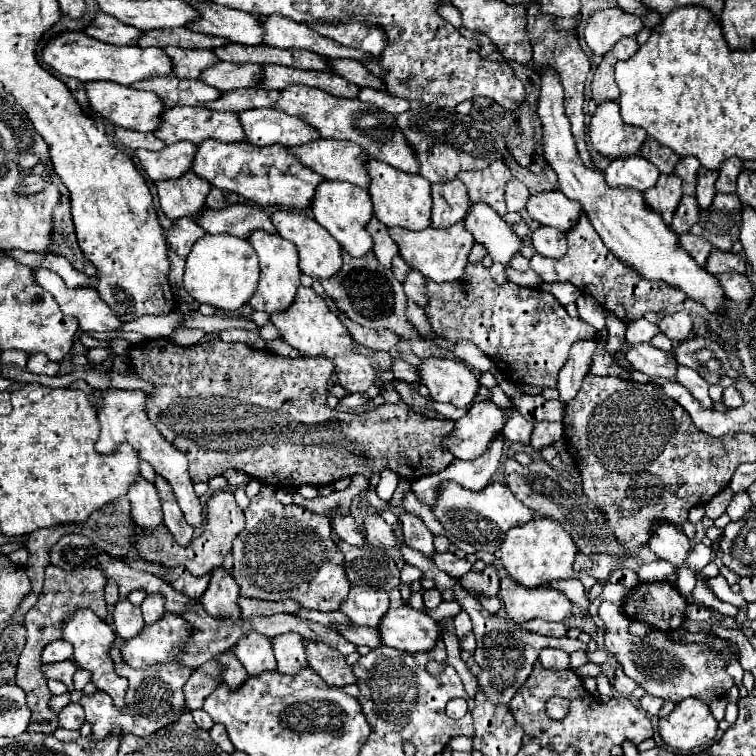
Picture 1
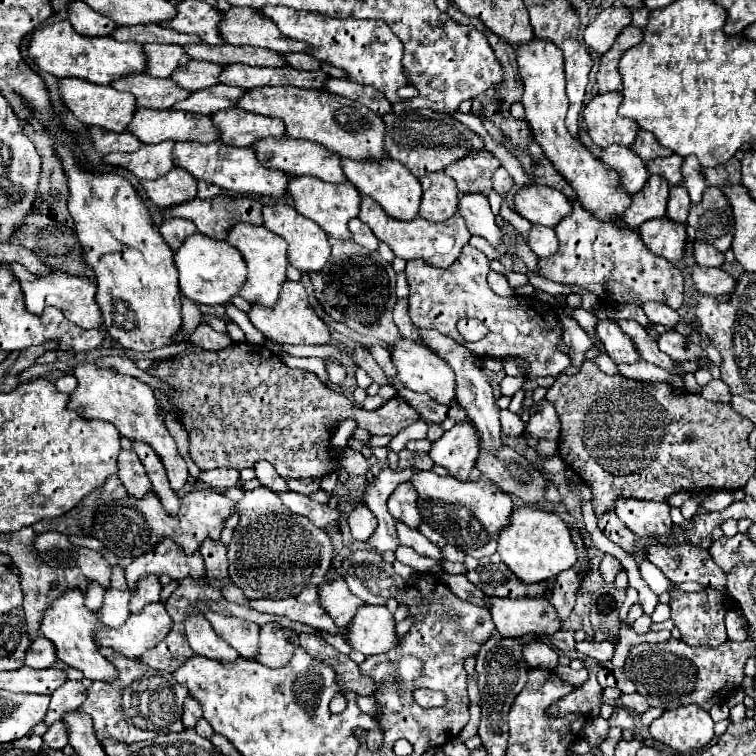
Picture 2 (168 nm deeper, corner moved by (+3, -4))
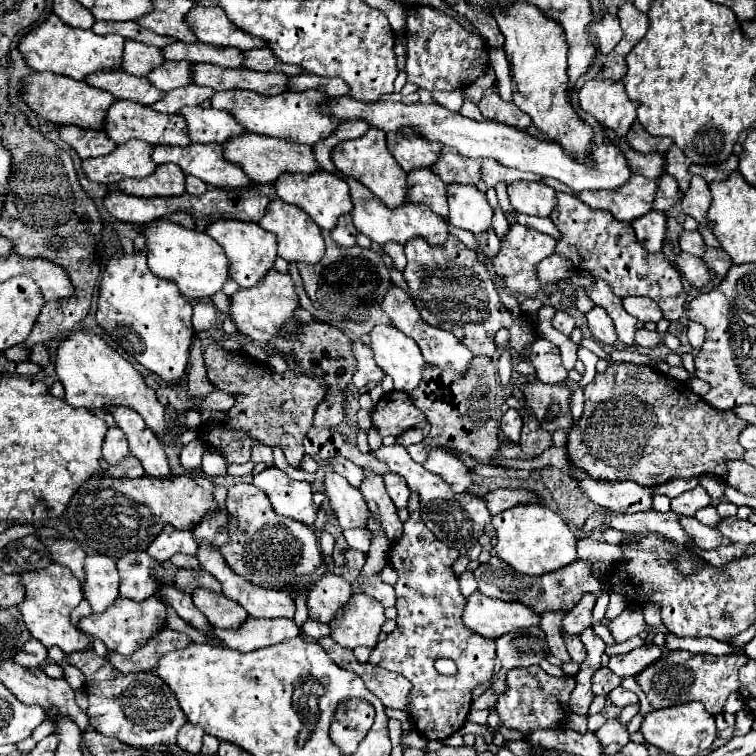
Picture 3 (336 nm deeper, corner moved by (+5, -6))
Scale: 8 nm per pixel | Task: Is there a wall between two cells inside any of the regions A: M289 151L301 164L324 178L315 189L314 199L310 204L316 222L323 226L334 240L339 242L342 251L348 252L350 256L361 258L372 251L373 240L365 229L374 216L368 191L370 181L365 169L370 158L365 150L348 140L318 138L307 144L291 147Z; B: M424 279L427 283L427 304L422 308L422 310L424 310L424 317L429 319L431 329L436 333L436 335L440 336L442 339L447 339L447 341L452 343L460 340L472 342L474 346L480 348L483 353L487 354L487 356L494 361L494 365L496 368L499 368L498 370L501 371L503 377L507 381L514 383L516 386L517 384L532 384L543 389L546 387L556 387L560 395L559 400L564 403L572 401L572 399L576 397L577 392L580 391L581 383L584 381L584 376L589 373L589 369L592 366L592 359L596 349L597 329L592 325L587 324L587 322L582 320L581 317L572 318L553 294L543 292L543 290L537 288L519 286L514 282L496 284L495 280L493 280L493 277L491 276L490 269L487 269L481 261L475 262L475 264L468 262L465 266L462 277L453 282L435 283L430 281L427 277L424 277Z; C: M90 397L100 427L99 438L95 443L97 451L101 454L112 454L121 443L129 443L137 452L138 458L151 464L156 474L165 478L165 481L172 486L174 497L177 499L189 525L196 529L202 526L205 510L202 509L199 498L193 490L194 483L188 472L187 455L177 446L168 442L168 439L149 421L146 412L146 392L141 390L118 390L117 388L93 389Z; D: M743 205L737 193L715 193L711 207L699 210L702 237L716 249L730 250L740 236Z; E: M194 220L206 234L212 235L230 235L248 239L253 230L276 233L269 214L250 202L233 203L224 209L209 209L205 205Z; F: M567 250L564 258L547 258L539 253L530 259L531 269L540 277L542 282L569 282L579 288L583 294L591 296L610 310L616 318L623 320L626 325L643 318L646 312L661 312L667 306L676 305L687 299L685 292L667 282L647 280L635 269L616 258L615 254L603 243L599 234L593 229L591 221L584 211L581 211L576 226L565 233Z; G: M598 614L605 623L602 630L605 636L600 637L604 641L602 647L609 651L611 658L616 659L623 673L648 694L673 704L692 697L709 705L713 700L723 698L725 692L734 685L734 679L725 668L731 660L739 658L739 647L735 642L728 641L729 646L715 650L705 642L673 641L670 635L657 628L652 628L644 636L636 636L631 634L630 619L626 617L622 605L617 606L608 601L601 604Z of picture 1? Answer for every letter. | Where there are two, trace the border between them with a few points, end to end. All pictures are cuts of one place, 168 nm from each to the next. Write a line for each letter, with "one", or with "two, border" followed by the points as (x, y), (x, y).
A: two, border (324, 179), (350, 181), (367, 189)
B: two, border (595, 341), (577, 340), (571, 346), (567, 360), (557, 375), (556, 386)
C: one
D: one
E: one
F: one
G: one

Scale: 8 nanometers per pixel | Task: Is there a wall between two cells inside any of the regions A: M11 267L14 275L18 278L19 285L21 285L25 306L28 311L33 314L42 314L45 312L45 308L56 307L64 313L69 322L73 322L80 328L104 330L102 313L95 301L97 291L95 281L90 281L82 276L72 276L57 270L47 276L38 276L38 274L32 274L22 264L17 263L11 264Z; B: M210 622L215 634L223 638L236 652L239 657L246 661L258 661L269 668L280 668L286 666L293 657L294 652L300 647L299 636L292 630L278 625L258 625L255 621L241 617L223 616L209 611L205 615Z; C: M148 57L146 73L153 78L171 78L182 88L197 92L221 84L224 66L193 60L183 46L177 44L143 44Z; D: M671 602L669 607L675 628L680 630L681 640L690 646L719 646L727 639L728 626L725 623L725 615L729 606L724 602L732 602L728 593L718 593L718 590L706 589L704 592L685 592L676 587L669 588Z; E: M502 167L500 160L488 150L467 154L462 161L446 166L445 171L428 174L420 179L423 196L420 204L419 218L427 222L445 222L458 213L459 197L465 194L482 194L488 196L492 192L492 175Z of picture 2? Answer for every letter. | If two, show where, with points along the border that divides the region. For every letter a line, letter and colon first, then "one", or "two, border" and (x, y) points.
A: one
B: two, border (261, 625), (256, 654), (257, 660)
C: two, border (192, 60), (182, 65), (172, 77)
D: one
E: two, border (444, 173), (455, 182), (460, 195)

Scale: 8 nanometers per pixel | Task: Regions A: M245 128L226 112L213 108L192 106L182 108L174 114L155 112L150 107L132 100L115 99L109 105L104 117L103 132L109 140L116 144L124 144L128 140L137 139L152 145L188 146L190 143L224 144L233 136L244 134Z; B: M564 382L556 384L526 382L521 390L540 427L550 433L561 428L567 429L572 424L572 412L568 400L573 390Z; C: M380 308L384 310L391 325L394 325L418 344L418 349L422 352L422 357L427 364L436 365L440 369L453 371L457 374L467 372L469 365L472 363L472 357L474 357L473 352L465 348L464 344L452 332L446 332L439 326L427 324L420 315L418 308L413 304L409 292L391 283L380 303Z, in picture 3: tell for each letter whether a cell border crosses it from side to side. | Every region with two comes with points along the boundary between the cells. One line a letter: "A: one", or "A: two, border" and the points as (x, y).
A: two, border (176, 113), (183, 117), (188, 139), (191, 142)
B: one
C: one

